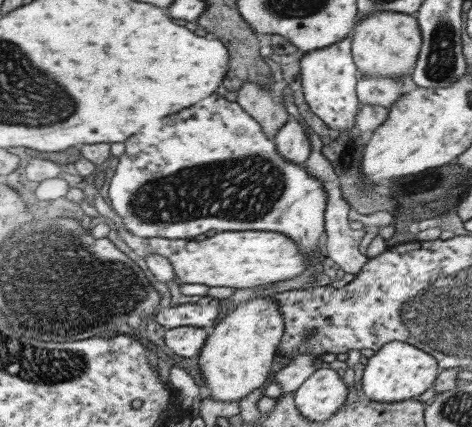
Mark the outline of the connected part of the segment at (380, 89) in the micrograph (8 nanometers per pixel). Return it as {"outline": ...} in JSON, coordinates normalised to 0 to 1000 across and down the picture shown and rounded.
{"outline":[[[756,171],[752,213],[761,241],[805,246],[824,255],[831,251],[831,241],[847,232],[862,208],[858,208],[854,185],[780,183]]]}

